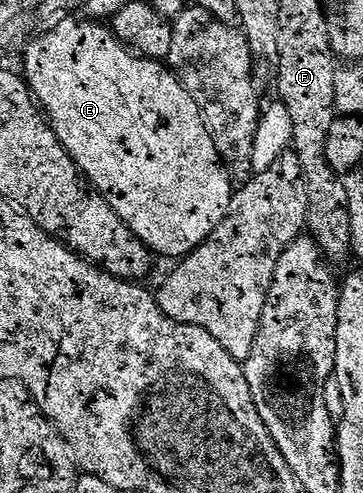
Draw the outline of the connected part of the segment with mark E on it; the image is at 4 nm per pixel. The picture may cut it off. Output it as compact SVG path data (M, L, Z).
M73 18L54 26L54 30L37 35L37 40L28 48L24 56L24 69L22 75L39 107L46 113L50 126L55 129L56 136L66 150L74 158L74 162L80 167L81 173L90 181L97 193L107 200L110 207L120 215L128 224L128 229L135 234L139 240L144 241L153 253L161 252L164 256L176 256L183 258L195 252L200 245L204 244L216 227L223 222L228 215L234 195L232 180L228 177L225 161L222 159L216 142L212 137L212 131L208 129L208 123L204 121L204 114L200 110L200 101L184 87L179 76L167 63L159 60L145 60L143 56L132 51L127 44L123 44L119 38L112 33L111 27L102 25L92 18Z

